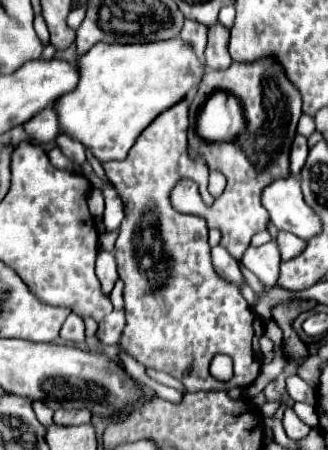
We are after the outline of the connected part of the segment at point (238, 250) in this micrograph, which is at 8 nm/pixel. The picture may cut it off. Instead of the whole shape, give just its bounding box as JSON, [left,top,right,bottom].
[190,59,302,259]

